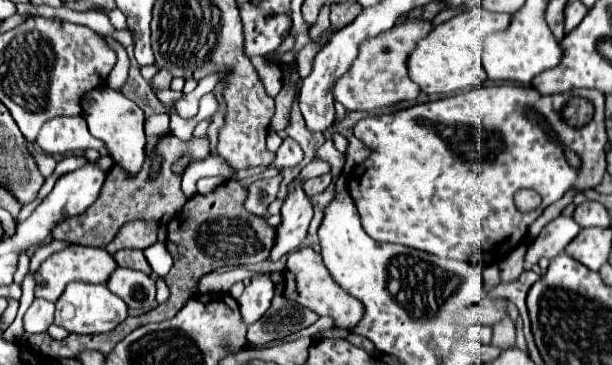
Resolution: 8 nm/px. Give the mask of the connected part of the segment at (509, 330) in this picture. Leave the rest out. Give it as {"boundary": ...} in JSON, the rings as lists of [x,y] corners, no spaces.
{"boundary":[[[505,317],[503,321],[493,325],[493,341],[491,343],[495,347],[515,345],[515,325],[513,325],[513,321],[509,317]]]}

